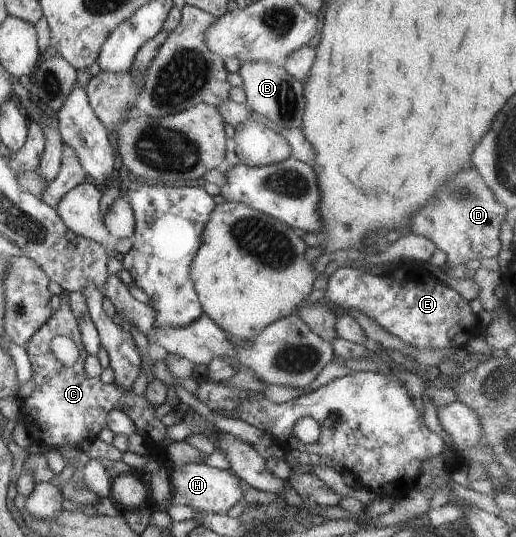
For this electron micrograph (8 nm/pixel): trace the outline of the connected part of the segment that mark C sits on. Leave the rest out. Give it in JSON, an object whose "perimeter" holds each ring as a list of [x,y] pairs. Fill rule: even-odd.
{"perimeter":[[[63,291],[60,295],[60,306],[53,309],[47,322],[35,331],[35,334],[25,343],[25,350],[30,358],[32,377],[35,388],[31,395],[20,400],[20,421],[27,428],[32,441],[36,441],[48,449],[59,449],[61,446],[73,445],[78,449],[82,442],[97,439],[97,434],[106,426],[106,416],[109,411],[117,408],[119,404],[129,406],[129,416],[135,423],[137,433],[145,438],[150,447],[150,454],[165,459],[167,447],[172,441],[166,436],[167,427],[155,418],[153,413],[157,406],[147,402],[145,396],[141,397],[131,391],[122,391],[114,384],[105,384],[99,377],[87,378],[83,364],[88,353],[81,344],[79,324],[73,317],[69,308],[69,297]],[[61,335],[69,337],[77,343],[80,350],[78,361],[71,366],[63,364],[51,350],[51,341]]]}

